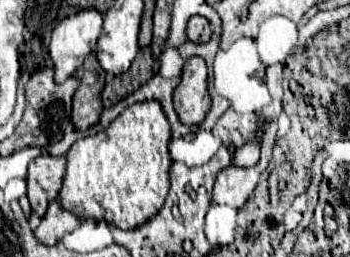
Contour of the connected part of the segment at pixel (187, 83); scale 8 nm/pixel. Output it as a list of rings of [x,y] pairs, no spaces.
[[[189,57],[183,67],[181,83],[173,93],[173,105],[183,125],[197,125],[209,111],[207,67],[201,57]]]

